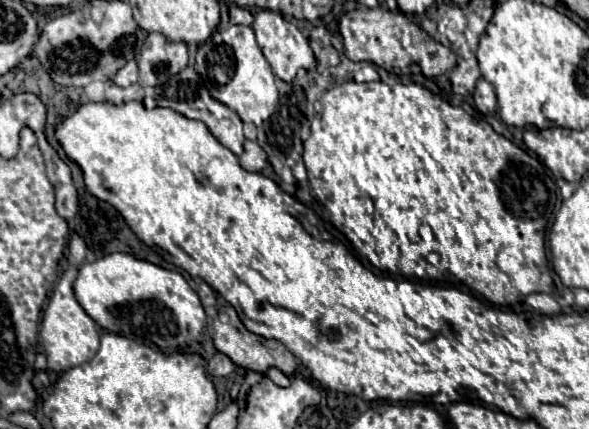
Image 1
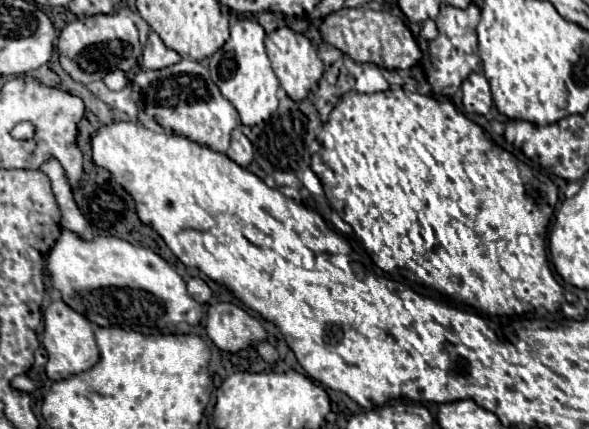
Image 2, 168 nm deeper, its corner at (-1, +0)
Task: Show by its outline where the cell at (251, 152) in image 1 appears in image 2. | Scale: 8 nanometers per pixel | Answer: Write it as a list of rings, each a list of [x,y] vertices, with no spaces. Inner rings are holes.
[[[234,129],[232,143],[230,143],[230,149],[226,155],[232,161],[236,161],[240,167],[248,167],[254,161],[254,147],[252,147],[250,139],[240,129]]]

